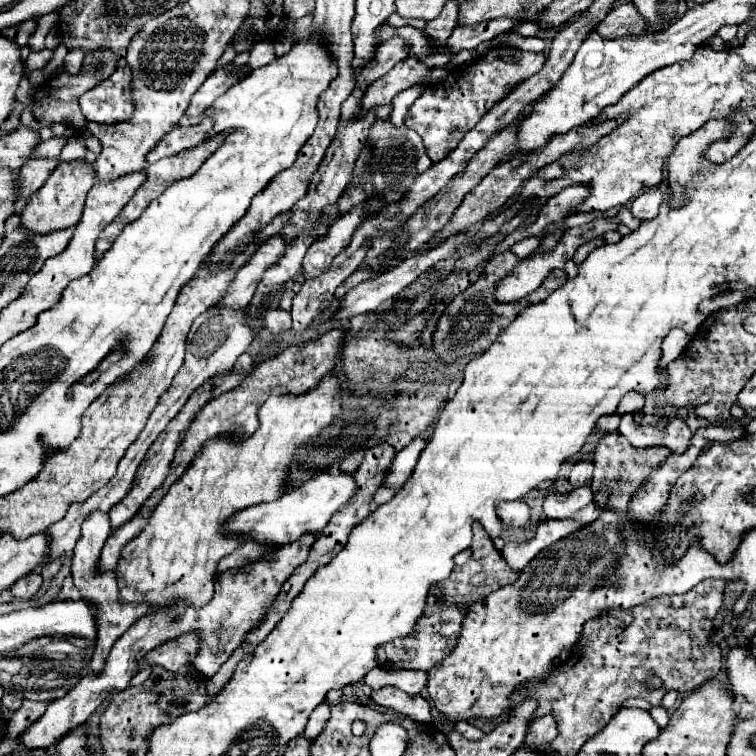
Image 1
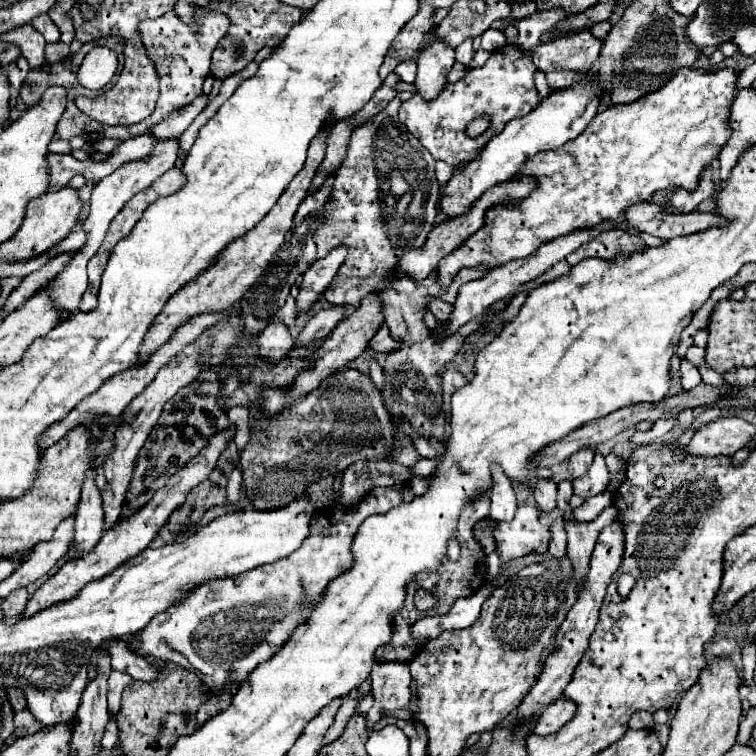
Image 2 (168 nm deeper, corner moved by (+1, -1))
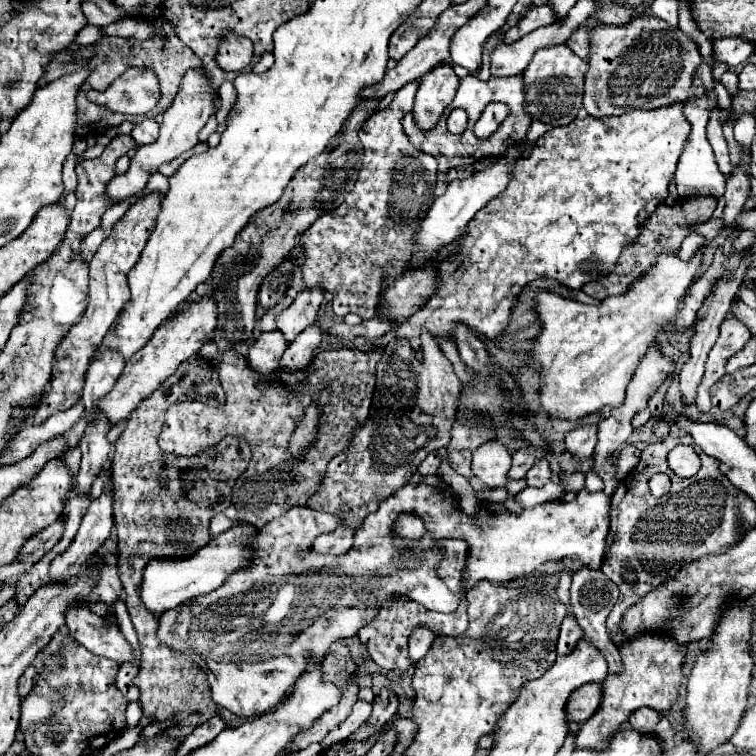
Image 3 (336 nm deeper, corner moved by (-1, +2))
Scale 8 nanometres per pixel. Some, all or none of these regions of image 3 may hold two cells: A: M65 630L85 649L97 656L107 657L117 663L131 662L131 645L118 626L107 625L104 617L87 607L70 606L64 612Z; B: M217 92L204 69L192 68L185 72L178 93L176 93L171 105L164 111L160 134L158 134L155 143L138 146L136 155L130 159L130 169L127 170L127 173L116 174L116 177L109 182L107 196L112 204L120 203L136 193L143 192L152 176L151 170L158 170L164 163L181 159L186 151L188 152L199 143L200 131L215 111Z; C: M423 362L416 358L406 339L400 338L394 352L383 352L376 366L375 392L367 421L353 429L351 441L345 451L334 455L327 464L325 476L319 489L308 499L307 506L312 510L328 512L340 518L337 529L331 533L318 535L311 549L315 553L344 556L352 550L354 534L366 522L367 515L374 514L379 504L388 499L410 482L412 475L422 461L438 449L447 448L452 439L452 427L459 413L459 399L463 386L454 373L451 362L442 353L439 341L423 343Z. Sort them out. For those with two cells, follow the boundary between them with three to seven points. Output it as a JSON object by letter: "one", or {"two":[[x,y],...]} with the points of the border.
{"A":"one","B":"one","C":"one"}

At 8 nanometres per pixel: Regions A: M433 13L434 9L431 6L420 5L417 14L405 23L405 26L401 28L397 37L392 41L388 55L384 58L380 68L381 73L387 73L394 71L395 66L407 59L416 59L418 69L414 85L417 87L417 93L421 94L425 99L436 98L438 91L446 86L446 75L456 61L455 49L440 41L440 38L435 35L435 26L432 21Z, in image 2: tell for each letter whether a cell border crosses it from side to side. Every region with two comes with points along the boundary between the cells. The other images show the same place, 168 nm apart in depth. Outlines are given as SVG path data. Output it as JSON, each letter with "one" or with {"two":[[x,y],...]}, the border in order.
{"A":{"two":[[434,28],[429,32],[428,39],[417,51],[416,58]]}}

